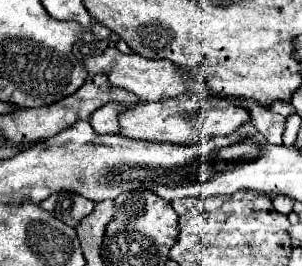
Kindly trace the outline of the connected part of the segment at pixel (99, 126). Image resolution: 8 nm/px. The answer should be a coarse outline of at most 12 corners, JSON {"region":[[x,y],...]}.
{"region":[[119,102],[95,110],[91,126],[95,134],[117,134],[119,112]]}

